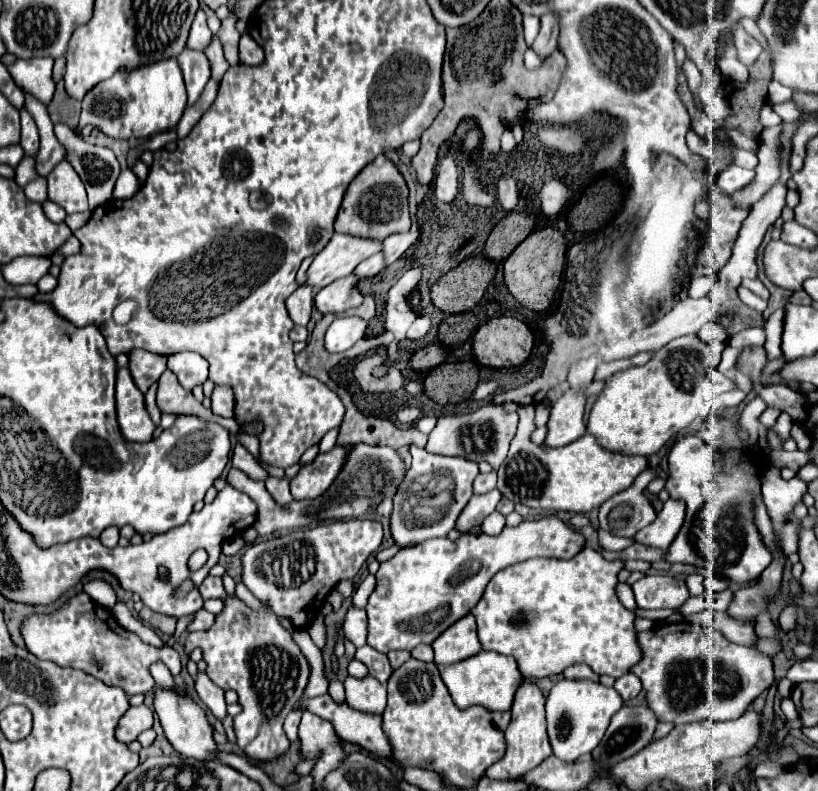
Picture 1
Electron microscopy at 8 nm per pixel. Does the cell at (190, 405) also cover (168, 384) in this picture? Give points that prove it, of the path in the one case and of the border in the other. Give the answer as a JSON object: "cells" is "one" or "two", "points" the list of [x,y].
{"cells":"one","points":[[185,406]]}

